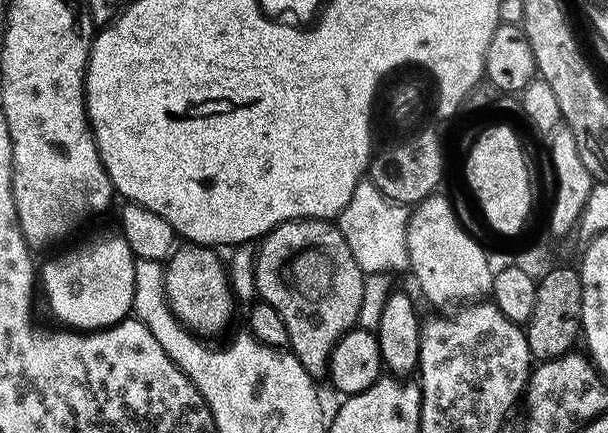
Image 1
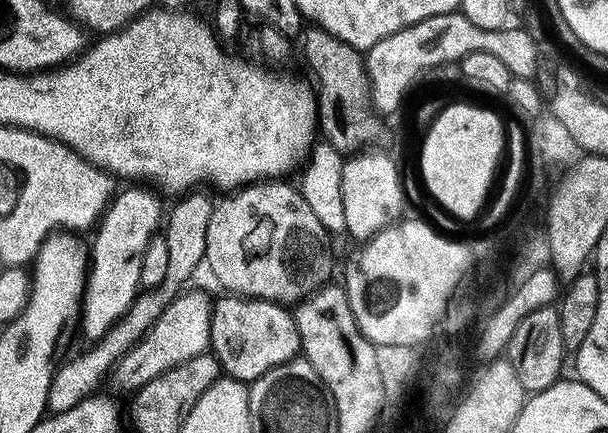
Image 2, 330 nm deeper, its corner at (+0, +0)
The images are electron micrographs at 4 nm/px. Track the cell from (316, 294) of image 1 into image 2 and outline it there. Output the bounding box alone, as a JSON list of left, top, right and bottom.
[204,178,333,306]

